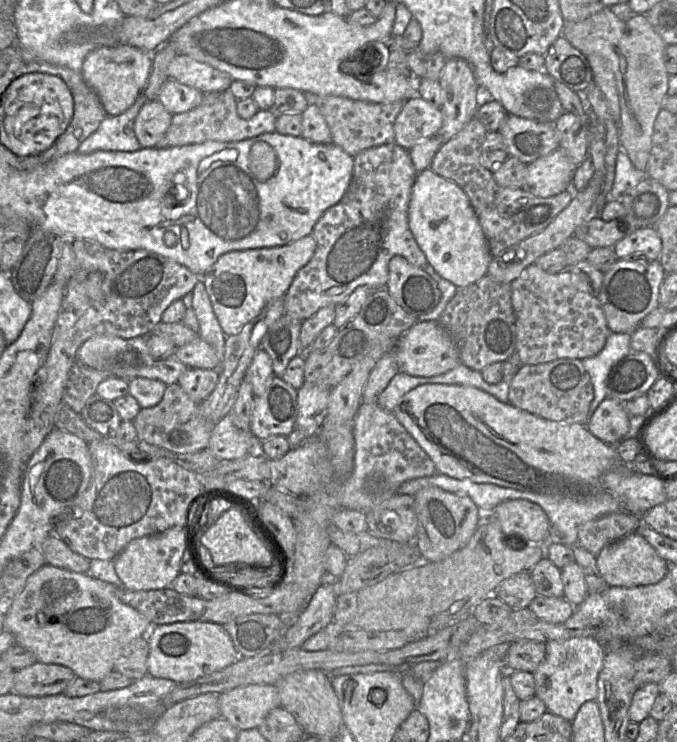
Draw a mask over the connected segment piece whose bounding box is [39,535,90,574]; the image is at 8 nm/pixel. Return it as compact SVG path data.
M49 536L39 547L46 563L76 573L88 573L90 560L72 551L61 539Z

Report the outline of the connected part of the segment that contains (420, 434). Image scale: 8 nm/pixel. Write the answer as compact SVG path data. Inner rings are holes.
M449 384L419 385L400 398L399 403L397 404L393 413L397 420L433 461L437 473L459 480L470 480L474 483L494 484L500 487L511 488L524 492L583 500L597 494L602 490L601 476L605 472L609 471L610 469L629 469L625 463L619 459L616 452L616 446L609 445L593 436L585 425L556 422L542 418L526 410L515 407L510 403L502 403L487 392L471 386Z

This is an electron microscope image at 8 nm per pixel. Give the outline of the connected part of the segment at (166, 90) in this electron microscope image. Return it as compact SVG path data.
M168 79L162 85L157 101L171 113L179 114L192 110L201 105L204 93L201 91L181 84L180 82Z

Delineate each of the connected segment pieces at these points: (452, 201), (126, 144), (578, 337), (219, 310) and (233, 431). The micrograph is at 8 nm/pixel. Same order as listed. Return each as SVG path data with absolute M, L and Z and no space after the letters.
M430 167L419 172L415 179L408 224L429 265L457 288L486 275L493 256L469 198L455 182L436 174Z
M142 91L134 104L118 116L107 115L98 129L86 138L77 152L90 154L96 151L135 152L142 147L134 133L134 122L142 106L148 100Z
M533 263L510 285L515 314L515 350L522 365L557 359L582 360L597 355L604 348L610 331L602 305L598 298L573 285L569 270L548 273Z
M307 235L284 246L236 250L221 255L201 280L225 335L238 334L267 303L283 298L297 272L314 255L316 247L313 235Z
M229 412L214 425L207 450L220 460L232 460L249 454L254 448L260 450L261 441L250 430L237 428Z

